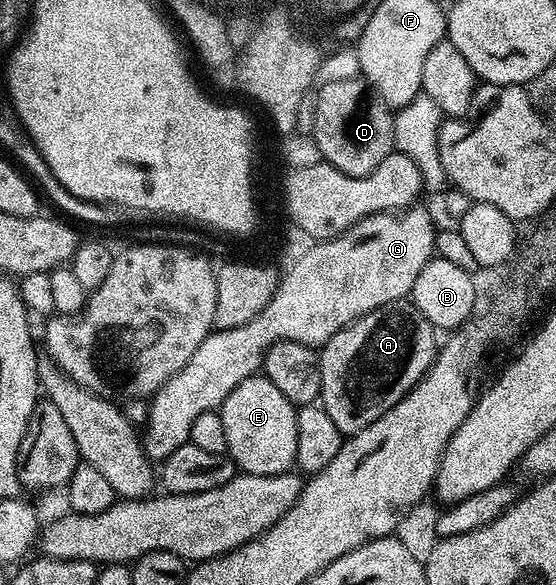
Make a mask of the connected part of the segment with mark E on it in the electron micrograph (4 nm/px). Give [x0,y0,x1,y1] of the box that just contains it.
[218,373,298,476]

